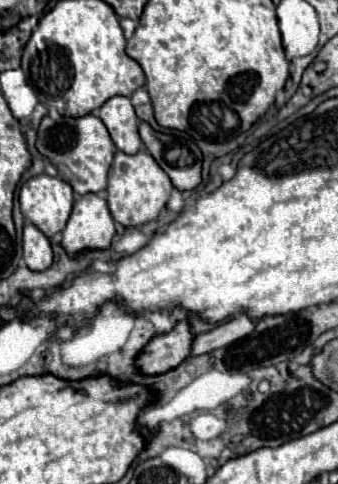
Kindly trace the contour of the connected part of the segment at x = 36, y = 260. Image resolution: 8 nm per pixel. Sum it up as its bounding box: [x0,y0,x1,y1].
[22,224,54,270]

